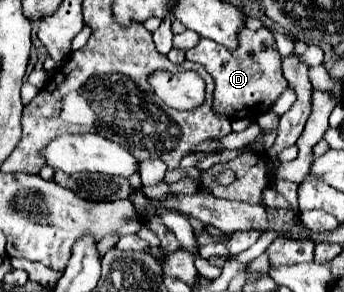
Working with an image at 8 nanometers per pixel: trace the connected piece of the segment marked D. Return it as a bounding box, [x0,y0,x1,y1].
[186,27,286,119]

